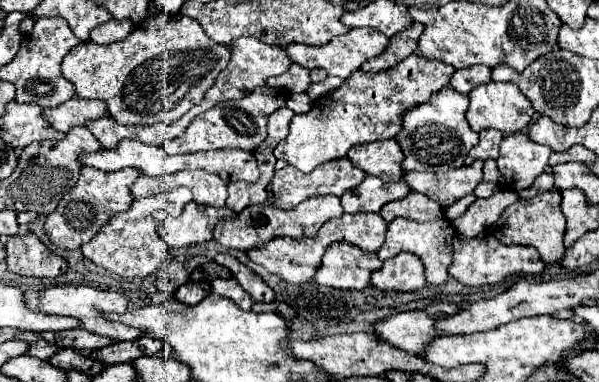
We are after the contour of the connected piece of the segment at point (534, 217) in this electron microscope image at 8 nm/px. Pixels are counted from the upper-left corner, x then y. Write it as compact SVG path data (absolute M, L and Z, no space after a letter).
M550 189L550 191L542 191L538 193L534 199L526 199L526 201L516 201L512 205L508 205L502 215L498 217L496 225L490 229L492 235L504 243L504 245L532 245L538 249L542 261L548 263L558 263L560 257L564 255L564 215L560 211L560 191L558 189Z

